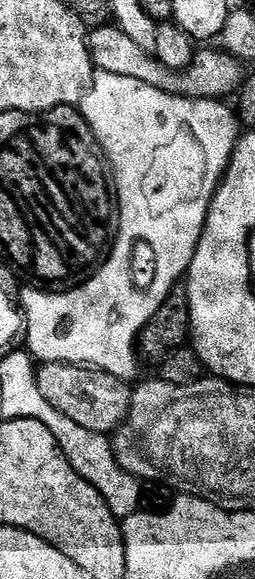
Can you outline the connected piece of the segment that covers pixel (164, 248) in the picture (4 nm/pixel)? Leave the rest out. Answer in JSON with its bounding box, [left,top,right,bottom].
[18,72,238,382]

